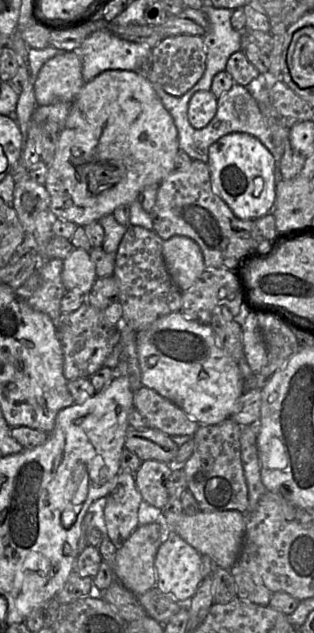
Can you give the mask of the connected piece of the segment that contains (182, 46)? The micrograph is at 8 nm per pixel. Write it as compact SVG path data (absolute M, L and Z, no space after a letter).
M181 34L177 36L171 36L163 39L157 45L152 48L152 64L148 73L143 73L147 76L150 82L157 82L161 85L161 87L166 91L168 94L176 97L180 97L184 95L187 91L189 91L203 76L205 69L206 69L206 51L203 42L203 36L196 36L196 35L188 35L188 34Z

